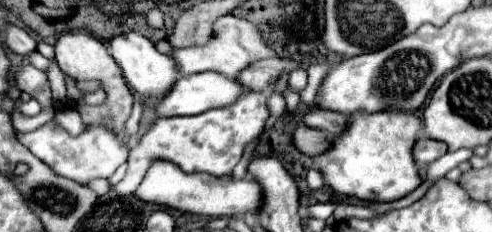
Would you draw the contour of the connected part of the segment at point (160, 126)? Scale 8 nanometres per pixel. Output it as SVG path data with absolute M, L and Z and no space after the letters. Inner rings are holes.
M248 92L236 106L208 110L198 116L172 116L158 118L150 130L142 136L138 146L130 150L128 172L124 178L126 192L134 192L134 188L142 182L146 170L156 160L166 160L180 166L186 174L206 172L212 176L228 176L234 166L240 162L244 148L252 142L262 130L270 116L268 112L268 96L264 92Z

